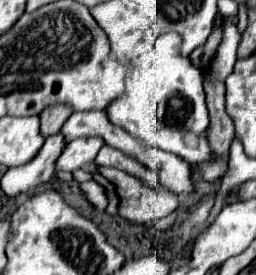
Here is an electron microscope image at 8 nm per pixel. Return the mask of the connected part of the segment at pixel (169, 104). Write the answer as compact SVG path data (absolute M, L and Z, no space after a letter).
M178 32L160 36L158 60L134 64L134 72L126 78L126 92L110 102L106 114L112 124L118 124L142 144L178 154L186 158L192 168L202 172L204 180L218 182L226 174L228 166L222 160L214 160L204 138L208 128L204 74L192 64L190 56L180 54L180 46L182 36Z

